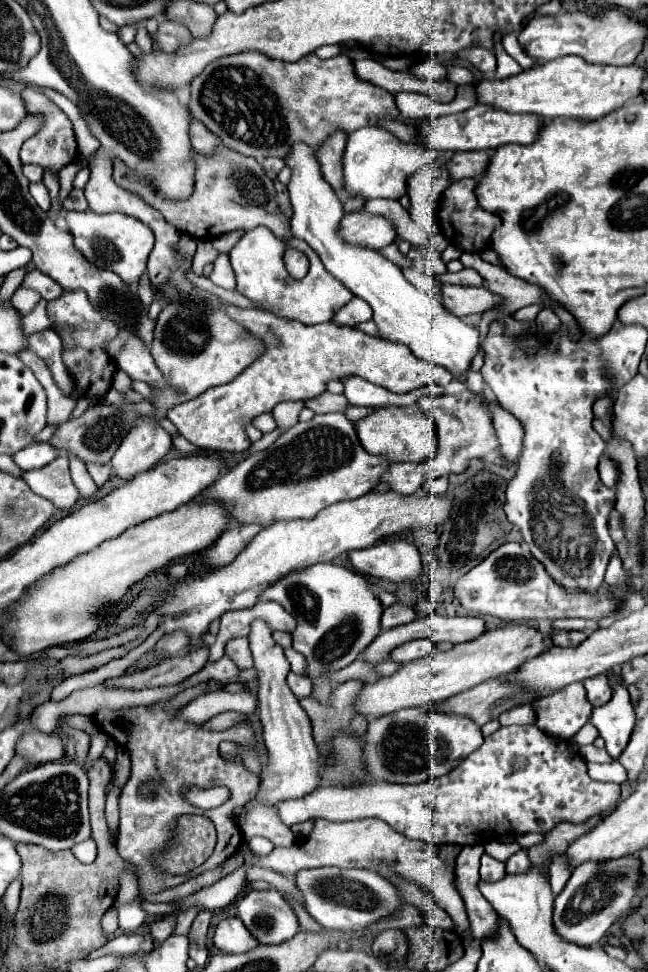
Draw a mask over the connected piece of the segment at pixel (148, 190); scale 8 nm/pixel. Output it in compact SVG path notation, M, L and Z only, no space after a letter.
M221 148L217 156L209 158L195 154L195 162L197 162L195 190L187 200L163 200L153 192L151 186L137 180L133 172L129 172L129 168L125 168L125 164L119 160L115 160L113 166L113 180L117 186L135 192L147 204L157 208L163 214L163 218L169 224L173 224L181 234L193 236L197 240L203 240L205 236L215 238L219 234L227 234L233 230L251 230L257 226L269 228L283 242L289 242L293 238L289 216L283 214L277 204L275 186L255 158L243 156L229 148Z

